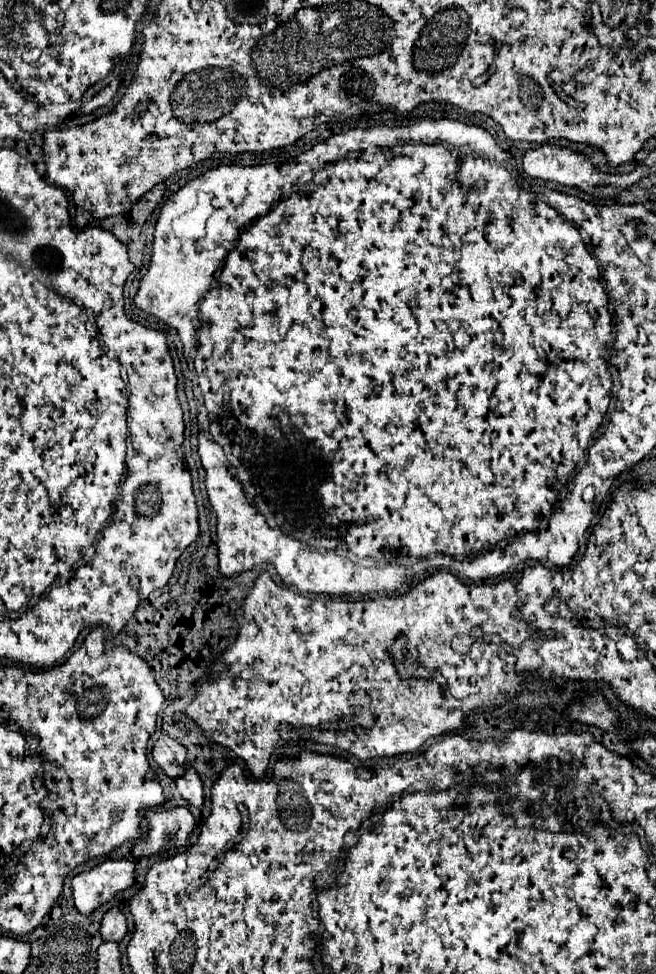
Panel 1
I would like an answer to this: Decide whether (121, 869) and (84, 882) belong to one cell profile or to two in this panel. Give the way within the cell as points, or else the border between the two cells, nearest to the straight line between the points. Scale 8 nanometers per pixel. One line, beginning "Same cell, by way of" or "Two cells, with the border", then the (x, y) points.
Same cell, by way of (102, 869)

